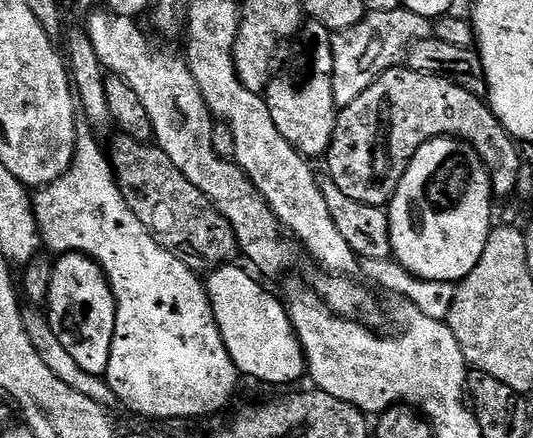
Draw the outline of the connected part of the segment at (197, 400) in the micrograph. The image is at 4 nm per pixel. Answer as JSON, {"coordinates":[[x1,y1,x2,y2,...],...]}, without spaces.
{"coordinates":[[80,111,75,112,74,118,76,119,76,135,78,138,74,148,74,158,68,167,68,171,64,175,60,175,60,179,56,179,51,185,41,186,32,197,41,244,54,255,84,253,106,272,106,281,110,284,110,290,114,293,114,302,116,303,116,329,112,335,112,351,108,359,104,380,110,384,110,390,114,393,115,398,119,402,123,401,132,412,139,413,142,417,155,417,158,421,178,421,181,417,206,417,209,413,214,413,217,409,222,409,229,403,234,388,237,387,238,381,240,382,240,374,232,363,232,355,228,355,228,347,224,347,224,339,218,330,218,324,210,306,210,296,206,293,203,278,187,266,181,257,162,247,149,233,148,228,140,223,140,219,133,214,132,209,125,202,124,195,121,194,121,188,118,186,118,180,114,177,114,169,110,165,107,150,103,146,101,149,91,134,94,129,90,120]]}

